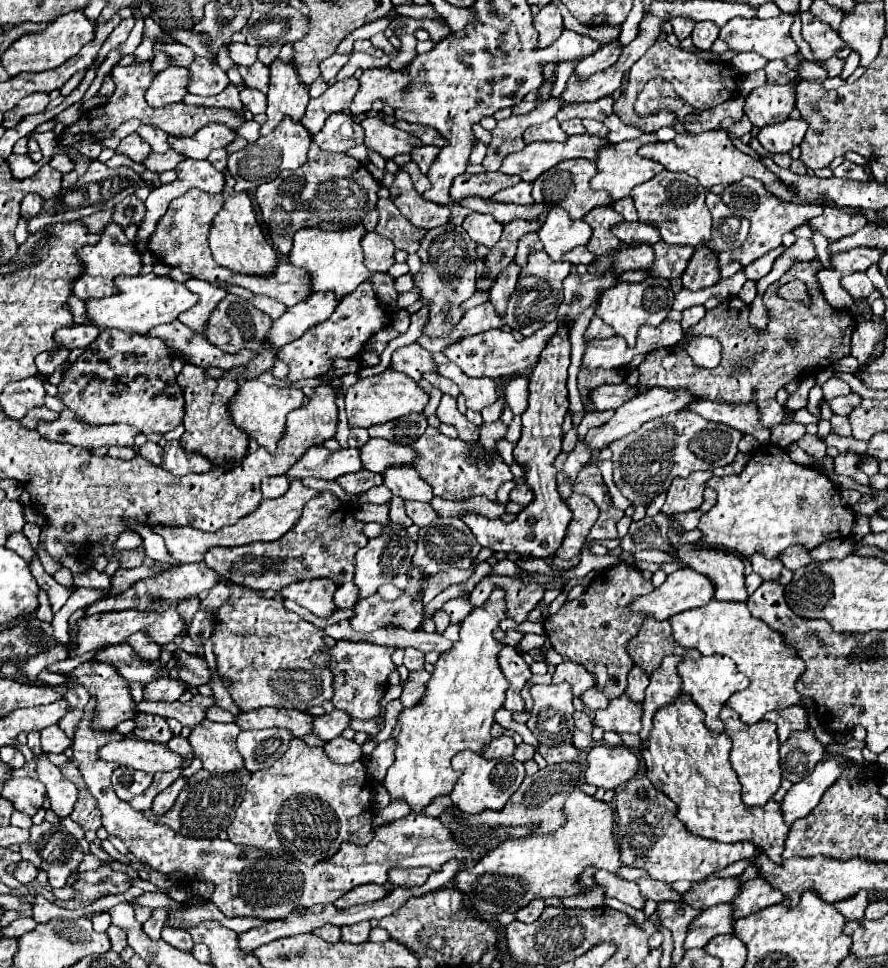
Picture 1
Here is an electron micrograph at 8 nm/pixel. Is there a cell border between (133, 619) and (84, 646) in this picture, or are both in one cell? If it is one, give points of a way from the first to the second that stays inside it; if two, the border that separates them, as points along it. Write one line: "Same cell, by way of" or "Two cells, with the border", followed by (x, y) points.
Same cell, by way of (109, 632)

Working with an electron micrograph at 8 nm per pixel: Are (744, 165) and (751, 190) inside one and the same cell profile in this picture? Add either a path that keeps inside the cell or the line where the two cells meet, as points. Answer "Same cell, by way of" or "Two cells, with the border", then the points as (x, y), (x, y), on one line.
Two cells, with the border (726, 186), (741, 182), (741, 179), (752, 177), (761, 182), (762, 186), (765, 186), (769, 193), (773, 193), (781, 201), (804, 205)

